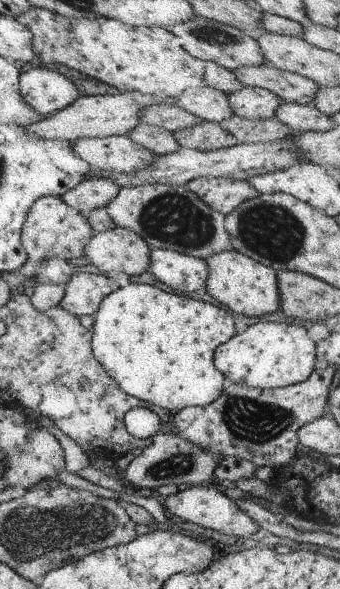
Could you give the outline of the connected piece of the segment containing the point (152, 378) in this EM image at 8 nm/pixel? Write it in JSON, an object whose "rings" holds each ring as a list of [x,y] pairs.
{"rings":[[[131,283],[130,285],[118,288],[115,292],[107,295],[101,302],[98,311],[93,316],[94,323],[91,332],[93,333],[91,339],[91,348],[93,349],[94,357],[100,362],[100,365],[106,370],[106,373],[117,381],[117,384],[128,394],[135,398],[141,399],[146,403],[152,404],[163,411],[171,411],[172,415],[177,411],[188,406],[202,406],[212,403],[221,393],[226,379],[222,373],[216,369],[214,365],[213,355],[218,346],[235,336],[237,333],[234,329],[234,317],[222,309],[209,302],[194,300],[190,297],[181,295],[180,293],[173,293],[170,291],[163,291],[158,287],[149,284]]]}

